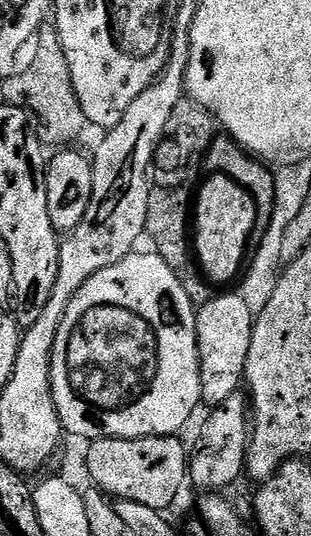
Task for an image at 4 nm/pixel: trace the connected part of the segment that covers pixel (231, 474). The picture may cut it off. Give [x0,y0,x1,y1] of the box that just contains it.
[190,391,250,491]

